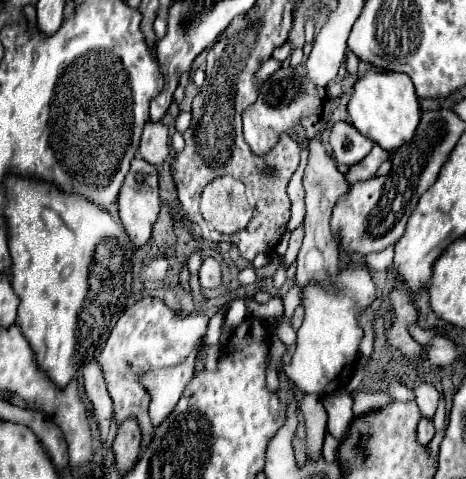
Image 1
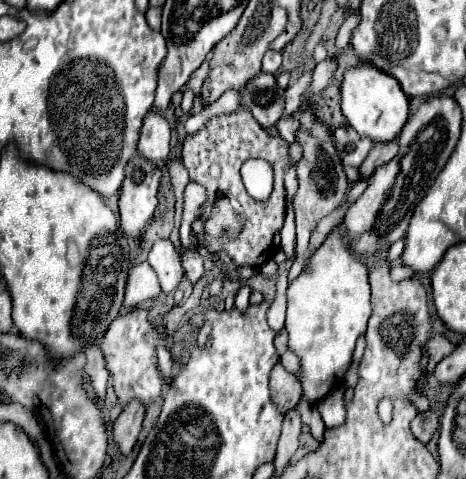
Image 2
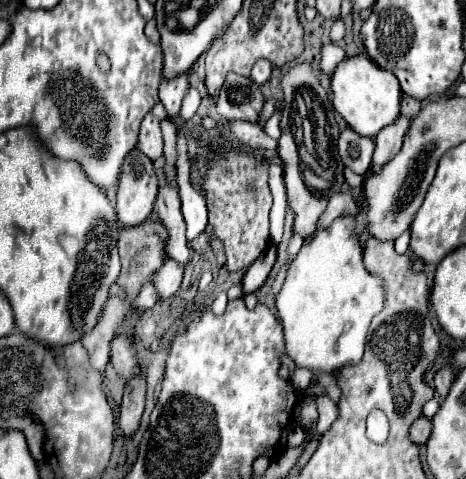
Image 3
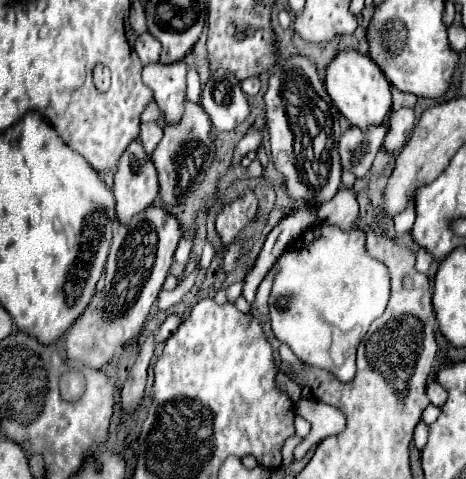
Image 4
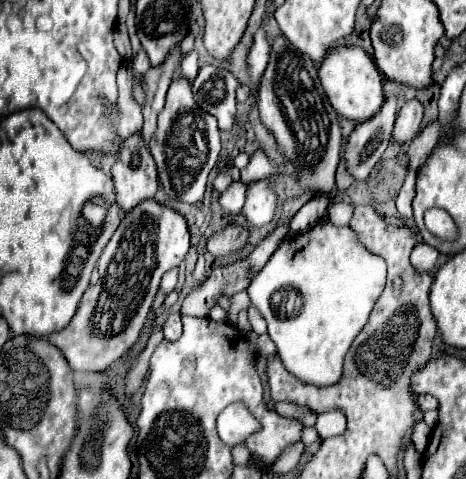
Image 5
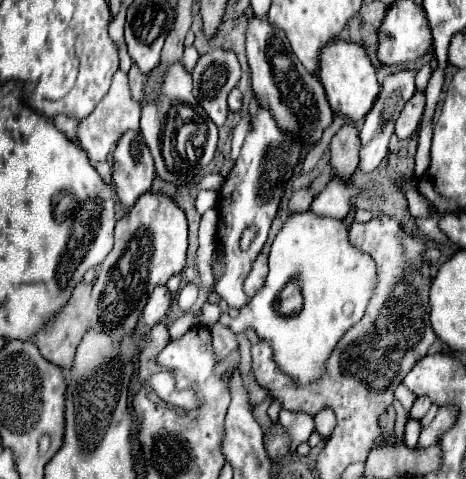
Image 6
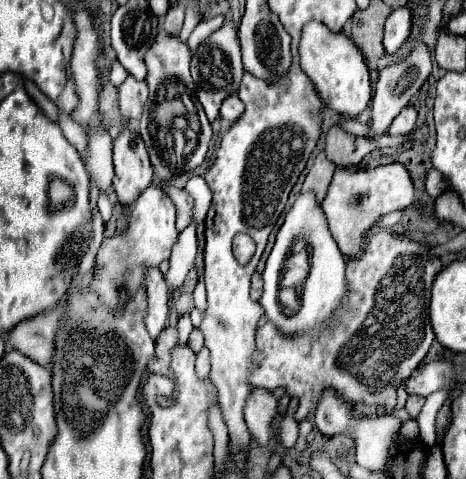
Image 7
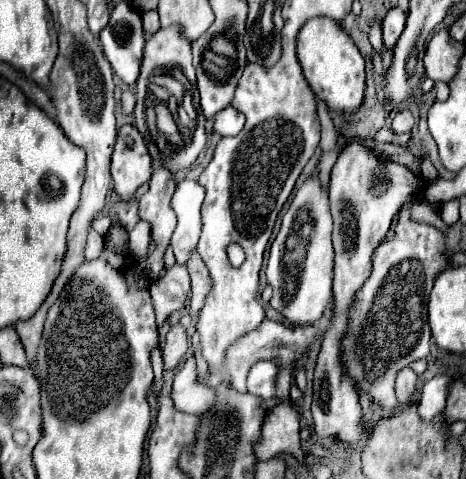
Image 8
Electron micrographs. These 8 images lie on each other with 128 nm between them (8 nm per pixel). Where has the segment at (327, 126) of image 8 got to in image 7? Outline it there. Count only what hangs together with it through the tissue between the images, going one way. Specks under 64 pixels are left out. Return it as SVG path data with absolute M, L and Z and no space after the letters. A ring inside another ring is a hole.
M334 124L326 132L326 156L336 166L358 166L362 158L366 158L370 152L374 152L378 144L366 138L358 138L342 130L338 124Z

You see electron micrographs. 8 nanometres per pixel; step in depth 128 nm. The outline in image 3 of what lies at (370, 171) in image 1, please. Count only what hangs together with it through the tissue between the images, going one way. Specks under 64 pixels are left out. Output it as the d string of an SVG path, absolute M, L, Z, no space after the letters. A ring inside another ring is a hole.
M398 116L398 120L390 126L386 126L378 136L376 136L376 150L374 150L374 166L384 166L386 162L392 160L392 156L402 148L404 136L412 124L412 118L408 116Z

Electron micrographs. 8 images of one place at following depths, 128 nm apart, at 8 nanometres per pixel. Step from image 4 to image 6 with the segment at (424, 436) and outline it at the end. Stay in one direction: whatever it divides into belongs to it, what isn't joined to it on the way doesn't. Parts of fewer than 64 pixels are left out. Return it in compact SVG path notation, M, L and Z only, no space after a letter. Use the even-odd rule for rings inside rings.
M408 420L406 422L406 430L404 430L404 444L408 448L416 448L416 442L418 442L418 436L420 436L420 430L422 430L422 424L418 420Z

